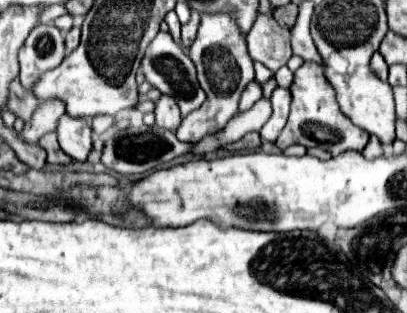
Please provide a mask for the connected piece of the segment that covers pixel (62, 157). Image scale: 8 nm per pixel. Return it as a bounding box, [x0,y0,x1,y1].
[38,132,72,164]

